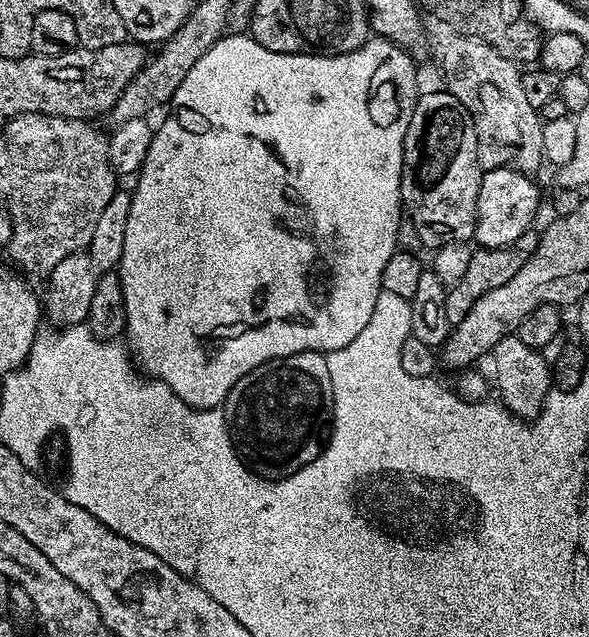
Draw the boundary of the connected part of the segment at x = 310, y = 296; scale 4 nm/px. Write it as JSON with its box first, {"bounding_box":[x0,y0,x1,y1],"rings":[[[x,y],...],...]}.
{"bounding_box":[118,34,418,408],"rings":[[[225,34],[202,58],[198,58],[195,69],[182,80],[182,86],[178,86],[175,95],[170,101],[172,113],[165,118],[152,133],[150,150],[146,150],[144,164],[140,167],[134,183],[136,188],[131,189],[132,201],[130,202],[130,218],[126,221],[126,243],[122,246],[122,258],[118,265],[118,275],[122,282],[122,298],[124,299],[124,326],[127,335],[132,335],[132,340],[136,343],[136,348],[140,353],[135,353],[134,360],[141,369],[153,380],[163,380],[166,386],[182,402],[186,402],[192,408],[220,408],[224,401],[228,399],[229,390],[234,387],[250,370],[262,366],[271,360],[286,358],[290,354],[299,352],[323,352],[325,354],[334,350],[342,350],[342,346],[347,346],[354,337],[366,327],[366,322],[370,322],[370,314],[374,314],[374,302],[378,302],[382,282],[382,270],[386,262],[398,251],[396,237],[399,220],[402,217],[402,201],[400,199],[400,183],[402,182],[402,162],[404,161],[404,139],[406,130],[410,126],[412,111],[418,99],[416,92],[416,64],[411,60],[409,53],[405,49],[389,42],[384,38],[369,38],[365,44],[355,52],[338,54],[337,56],[310,56],[301,54],[282,54],[274,50],[266,50],[255,38],[250,35]]]}

